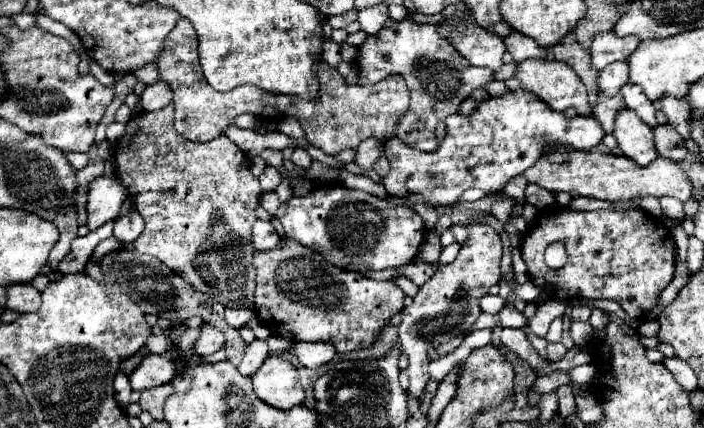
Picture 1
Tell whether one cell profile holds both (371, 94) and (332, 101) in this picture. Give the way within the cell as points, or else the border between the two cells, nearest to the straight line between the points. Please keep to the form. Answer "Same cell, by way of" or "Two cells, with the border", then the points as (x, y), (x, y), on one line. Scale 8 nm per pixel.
Same cell, by way of (351, 101)

